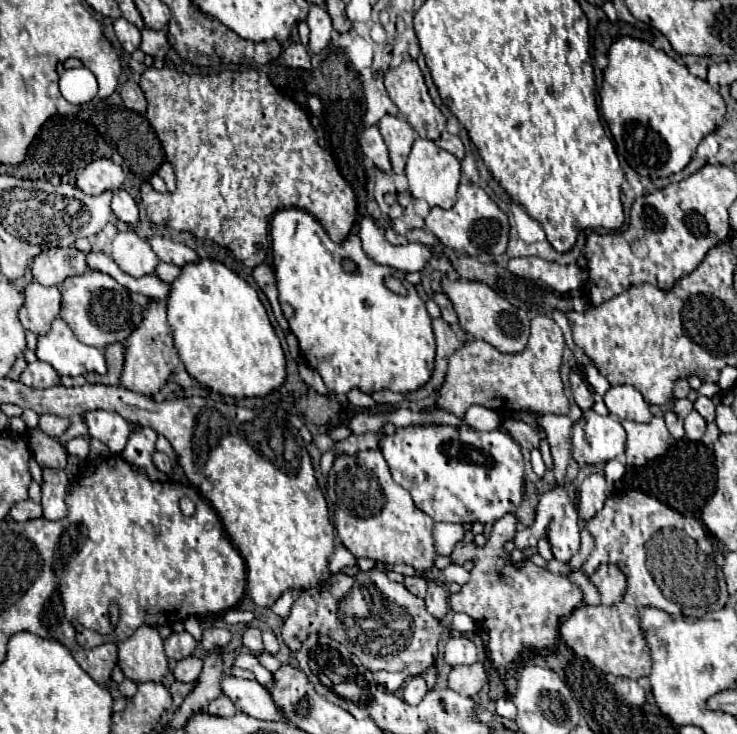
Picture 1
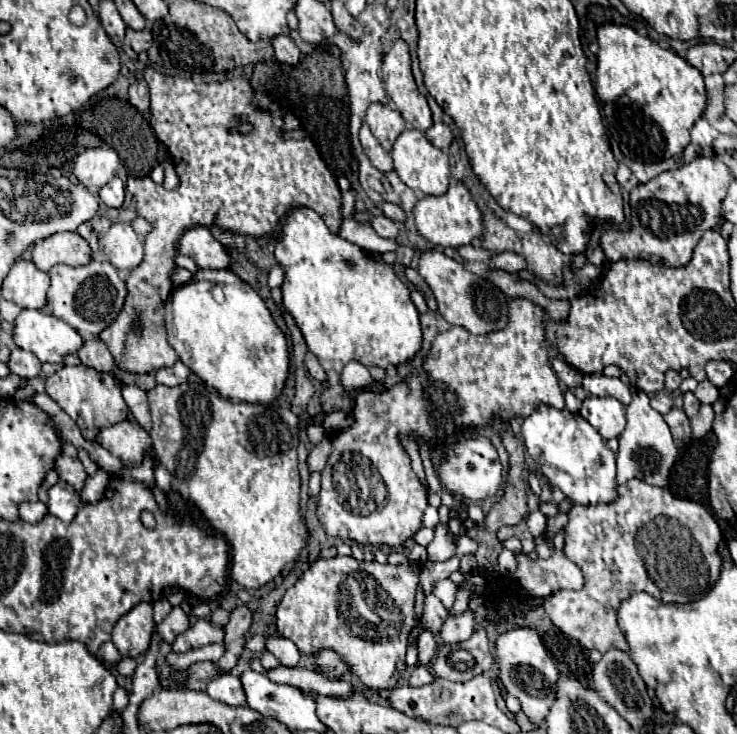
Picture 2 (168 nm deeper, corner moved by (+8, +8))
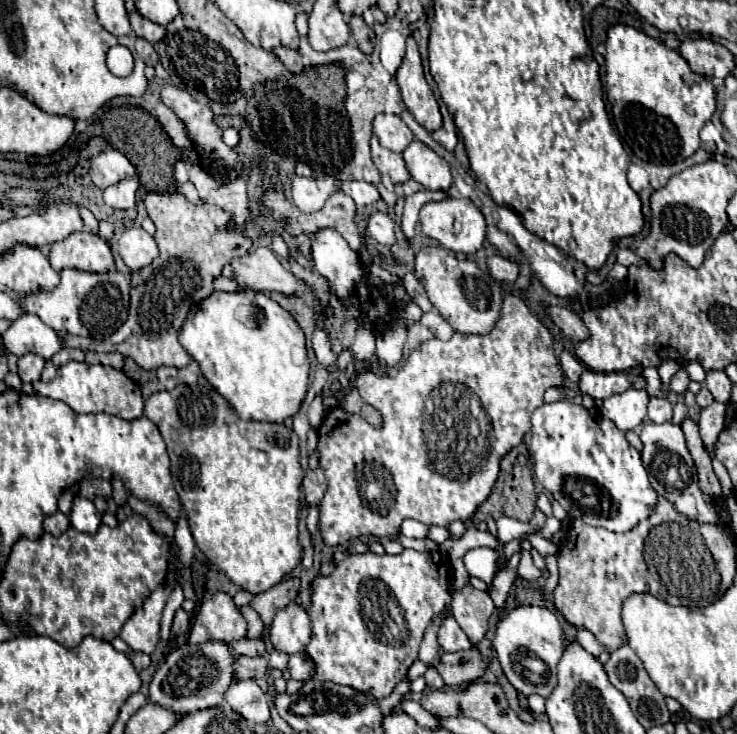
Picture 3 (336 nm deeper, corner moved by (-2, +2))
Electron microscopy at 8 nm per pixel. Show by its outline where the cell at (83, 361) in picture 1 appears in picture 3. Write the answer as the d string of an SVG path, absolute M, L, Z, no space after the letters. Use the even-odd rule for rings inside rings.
M22 314L2 334L2 346L16 356L34 352L36 356L50 360L62 348L62 342L50 326L40 322L40 318L34 314Z

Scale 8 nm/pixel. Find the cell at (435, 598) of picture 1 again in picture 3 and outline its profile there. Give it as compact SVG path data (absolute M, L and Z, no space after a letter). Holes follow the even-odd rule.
M446 616L438 628L438 642L444 652L458 652L458 650L470 650L474 644L468 640L460 624L454 620L454 616Z

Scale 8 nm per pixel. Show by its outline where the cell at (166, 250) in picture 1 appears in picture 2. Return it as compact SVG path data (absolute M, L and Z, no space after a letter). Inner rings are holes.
M206 228L188 230L176 242L176 250L184 256L190 256L198 268L228 268L230 264L228 250L216 242Z

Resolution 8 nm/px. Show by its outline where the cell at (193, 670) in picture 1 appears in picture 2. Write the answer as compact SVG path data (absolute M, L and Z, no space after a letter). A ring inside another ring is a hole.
M198 620L182 636L176 636L172 650L174 652L188 652L188 650L202 648L202 646L214 644L214 642L222 642L222 628L214 628L206 620Z

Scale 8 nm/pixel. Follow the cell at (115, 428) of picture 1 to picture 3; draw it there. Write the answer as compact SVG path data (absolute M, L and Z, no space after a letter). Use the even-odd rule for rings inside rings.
M68 362L66 366L60 366L54 380L50 382L34 382L34 390L38 394L50 396L54 400L66 402L74 412L78 414L96 414L96 412L106 412L120 416L124 420L134 420L140 418L144 412L144 400L142 400L142 390L140 384L132 382L122 370L116 370L112 366L90 366L86 362Z

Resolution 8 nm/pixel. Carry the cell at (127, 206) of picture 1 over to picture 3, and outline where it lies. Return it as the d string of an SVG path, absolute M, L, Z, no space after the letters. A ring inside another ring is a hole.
M128 178L124 182L108 186L104 190L104 202L114 210L130 210L136 204L136 192L138 192L138 182Z

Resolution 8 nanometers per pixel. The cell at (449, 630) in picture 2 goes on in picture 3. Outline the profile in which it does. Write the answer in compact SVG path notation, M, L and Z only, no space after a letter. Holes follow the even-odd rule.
M466 584L462 590L456 590L452 596L452 616L458 620L458 624L474 644L484 638L492 612L494 602L490 594L480 592L470 584Z

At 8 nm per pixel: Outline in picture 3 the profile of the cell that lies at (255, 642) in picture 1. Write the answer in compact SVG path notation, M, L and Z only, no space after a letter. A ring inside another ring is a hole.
M274 650L274 652L268 656L268 662L270 662L270 668L286 670L286 668L288 668L288 654L286 654L286 652L280 652L280 650Z

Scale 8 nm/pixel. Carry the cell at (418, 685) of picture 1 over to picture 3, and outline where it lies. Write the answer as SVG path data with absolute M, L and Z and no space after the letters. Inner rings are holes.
M428 668L424 672L424 680L426 680L426 686L430 686L430 688L436 688L436 690L442 690L444 688L444 680L436 672L436 668Z

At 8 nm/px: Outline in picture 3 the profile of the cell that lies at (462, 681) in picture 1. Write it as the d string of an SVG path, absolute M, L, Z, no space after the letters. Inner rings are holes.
M476 648L452 652L452 654L444 652L440 656L440 664L436 666L446 686L460 686L466 682L474 682L484 674L484 668L486 664Z

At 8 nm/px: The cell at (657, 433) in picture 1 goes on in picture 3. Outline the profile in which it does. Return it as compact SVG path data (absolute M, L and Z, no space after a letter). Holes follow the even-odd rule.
M646 422L640 438L644 442L644 450L642 450L644 466L648 466L648 474L652 478L654 490L660 496L664 496L666 500L670 500L676 506L676 510L682 512L684 516L694 518L694 520L704 522L704 524L718 524L716 510L712 506L708 506L708 502L702 496L700 486L698 486L696 466L694 466L694 460L690 456L690 450L688 450L688 444L686 444L686 436L684 436L682 428L672 424L672 422L666 422L666 424ZM678 480L680 480L680 484L676 484ZM696 516L706 516L706 518L696 518Z

